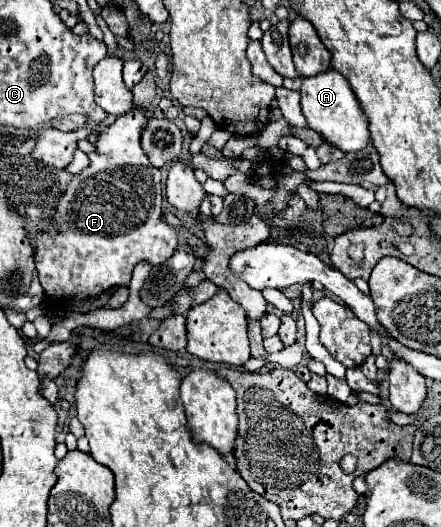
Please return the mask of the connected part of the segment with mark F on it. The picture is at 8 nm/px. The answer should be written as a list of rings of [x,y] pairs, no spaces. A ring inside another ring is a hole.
[[[132,108],[130,112],[126,112],[124,116],[118,116],[116,122],[110,126],[110,128],[104,128],[100,134],[98,134],[98,140],[94,142],[96,146],[96,154],[98,156],[92,156],[92,152],[88,154],[90,158],[90,164],[80,172],[80,174],[74,174],[72,180],[68,182],[66,190],[60,194],[56,206],[54,206],[54,214],[50,216],[52,220],[52,228],[44,228],[40,232],[36,232],[34,236],[34,260],[36,260],[36,270],[40,274],[40,284],[44,288],[44,306],[46,308],[58,308],[62,306],[66,300],[70,298],[94,298],[94,296],[100,296],[102,292],[110,290],[110,288],[118,288],[118,286],[128,286],[130,284],[130,278],[132,278],[132,270],[138,262],[148,262],[152,266],[156,264],[164,264],[172,254],[174,254],[174,248],[178,244],[178,238],[176,238],[176,230],[162,222],[162,184],[160,184],[160,170],[158,168],[152,168],[152,164],[148,164],[148,158],[144,156],[142,148],[140,148],[140,132],[144,130],[144,124],[148,122],[148,112],[146,110],[138,110],[138,108]]]

